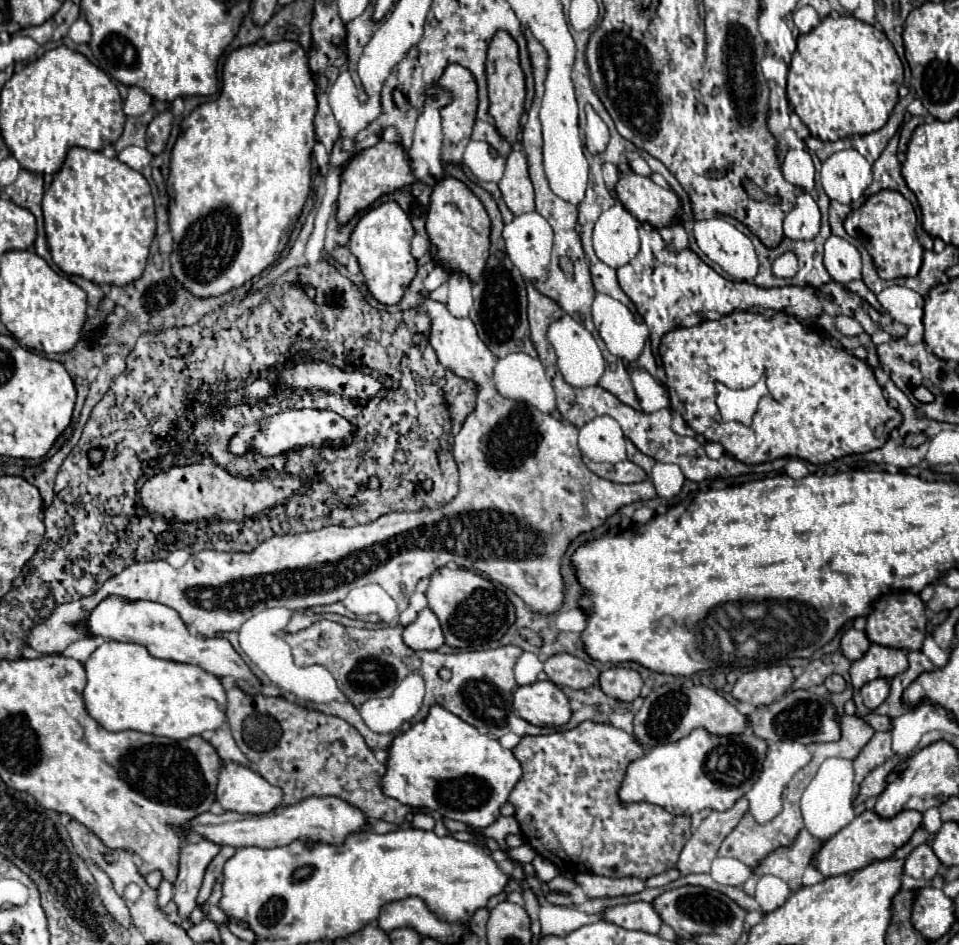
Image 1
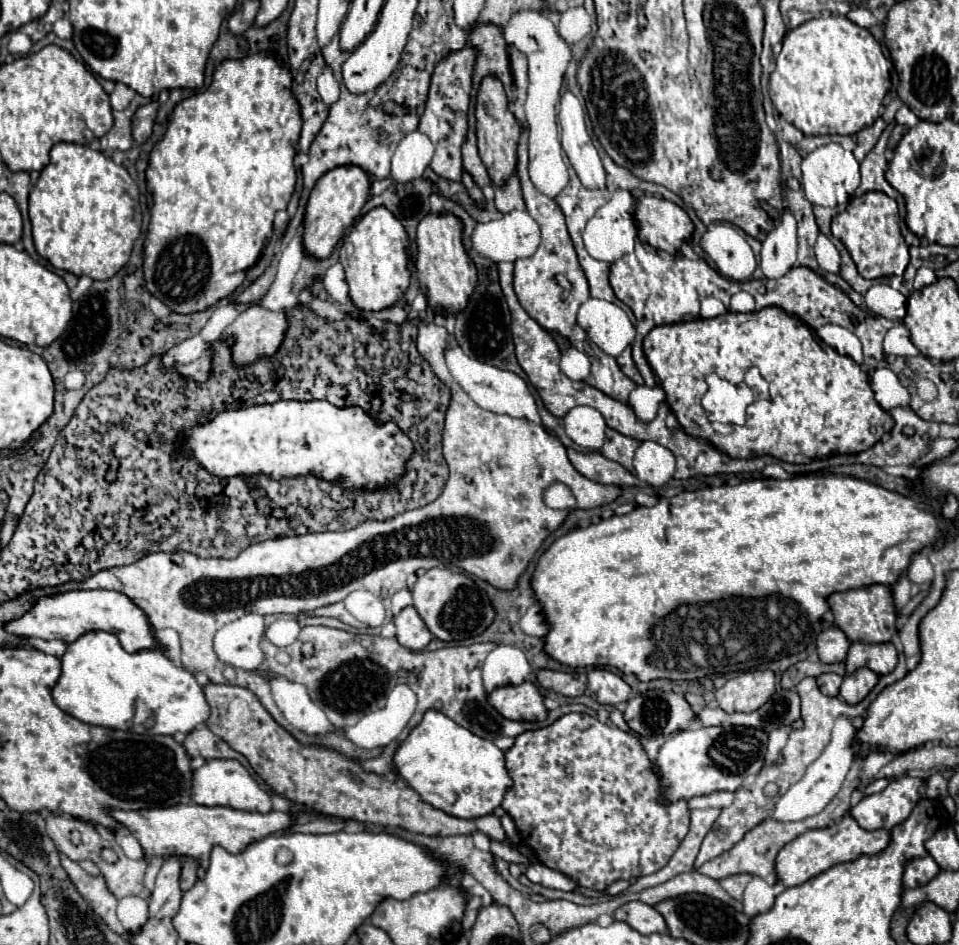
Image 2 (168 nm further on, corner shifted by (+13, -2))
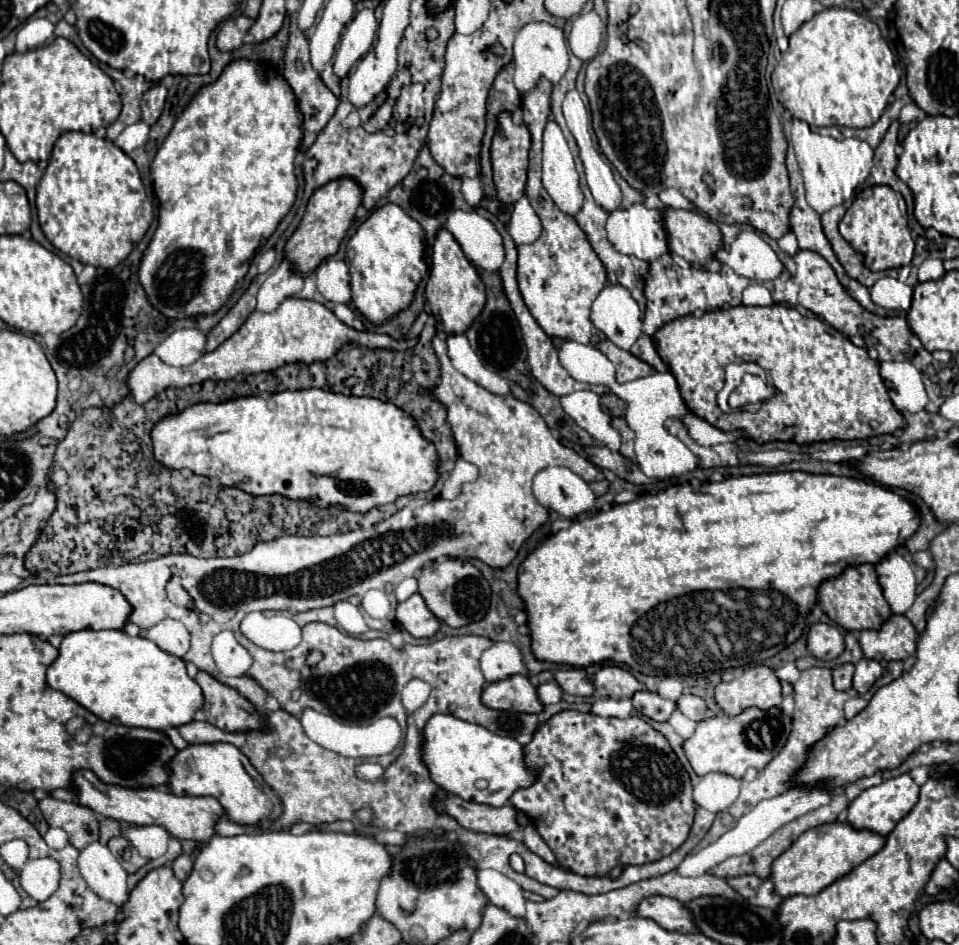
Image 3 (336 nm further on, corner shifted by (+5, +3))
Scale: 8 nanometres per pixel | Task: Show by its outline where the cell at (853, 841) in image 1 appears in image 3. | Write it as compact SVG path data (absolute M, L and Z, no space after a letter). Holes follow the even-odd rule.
M831 822L821 824L803 832L797 842L785 854L781 854L773 862L771 880L775 884L775 892L783 898L793 894L817 894L837 878L845 876L853 866L859 866L867 858L871 858L877 850L885 846L885 838L871 830L857 830L849 822Z

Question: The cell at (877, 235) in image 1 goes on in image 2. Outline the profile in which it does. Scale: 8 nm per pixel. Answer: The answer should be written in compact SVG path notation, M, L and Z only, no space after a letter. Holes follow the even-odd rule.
M869 191L861 197L851 199L847 209L839 213L831 223L833 237L837 237L849 251L857 265L857 271L865 279L877 279L885 275L903 275L909 263L909 249L899 231L899 213L895 199Z

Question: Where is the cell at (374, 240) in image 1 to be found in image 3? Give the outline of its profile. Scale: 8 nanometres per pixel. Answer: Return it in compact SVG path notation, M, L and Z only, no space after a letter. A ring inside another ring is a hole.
M385 204L373 210L351 236L345 256L351 274L351 300L367 320L383 324L411 304L417 284L427 272L427 264L423 262L423 236L421 226L397 204Z

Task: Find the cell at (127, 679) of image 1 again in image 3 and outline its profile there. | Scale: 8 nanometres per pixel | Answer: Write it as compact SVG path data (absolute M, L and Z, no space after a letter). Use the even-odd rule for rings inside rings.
M77 630L63 636L59 656L47 670L47 682L107 722L149 730L189 724L205 702L201 686L187 674L181 658L121 630Z

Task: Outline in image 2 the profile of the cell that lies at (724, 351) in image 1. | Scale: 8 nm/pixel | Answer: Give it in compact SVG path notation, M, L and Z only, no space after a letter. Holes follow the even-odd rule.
M765 307L753 313L727 311L725 315L715 319L699 317L685 323L659 325L651 329L649 335L643 339L643 351L653 373L659 377L661 387L667 395L667 403L677 415L677 421L683 431L709 441L723 453L737 459L771 455L779 461L809 463L813 459L837 453L861 453L873 447L883 437L883 433L889 433L895 425L893 417L875 401L867 373L851 357L839 355L823 341L819 343L801 319L791 317L779 307ZM749 367L759 367L761 377L767 381L767 387L757 389L759 399L746 409L747 423L743 427L711 423L707 419L705 409L701 407L701 399L707 393L705 377L709 373L717 373L729 383L739 383Z

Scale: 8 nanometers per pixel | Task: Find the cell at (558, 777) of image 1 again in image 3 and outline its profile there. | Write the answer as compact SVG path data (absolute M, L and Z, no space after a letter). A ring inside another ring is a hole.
M565 710L565 712L559 712L559 714L551 716L547 722L543 722L537 728L537 732L531 738L531 742L523 746L523 754L525 754L525 766L531 772L535 772L535 782L531 786L527 786L527 788L515 790L515 794L511 796L509 802L529 818L529 824L533 824L535 830L541 834L541 838L547 842L547 846L557 856L559 864L563 868L579 874L579 876L603 878L615 866L641 866L641 864L657 862L657 860L669 856L673 850L677 850L685 842L685 838L689 836L689 830L693 826L693 816L695 816L695 802L691 798L691 780L689 780L689 774L681 766L681 762L677 760L677 756L673 754L673 750L669 748L667 740L659 732L655 732L641 718L625 718L625 720L621 720L621 718L595 716L591 712L583 714L583 712L577 712L577 710Z

